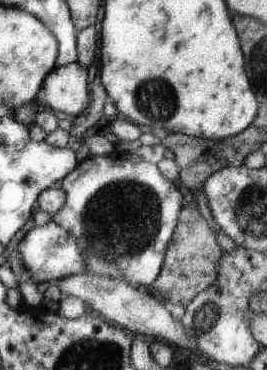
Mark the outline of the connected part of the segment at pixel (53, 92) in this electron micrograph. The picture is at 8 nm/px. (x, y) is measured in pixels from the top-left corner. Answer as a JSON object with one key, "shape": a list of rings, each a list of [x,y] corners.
{"shape":[[[74,62],[64,67],[57,66],[48,73],[35,102],[59,116],[73,119],[86,111],[90,97],[87,69]]]}

